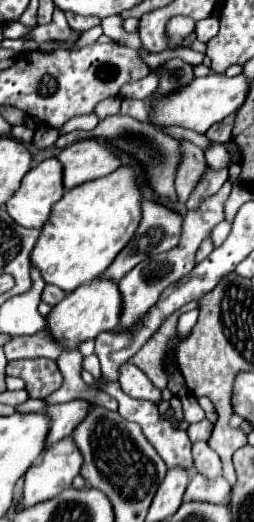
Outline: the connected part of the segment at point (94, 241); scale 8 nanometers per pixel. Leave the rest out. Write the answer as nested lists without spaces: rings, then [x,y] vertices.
[[[120,167],[106,177],[68,189],[40,231],[30,255],[32,267],[40,271],[48,285],[56,285],[66,293],[90,283],[108,269],[114,257],[132,239],[140,223],[140,203],[142,197],[134,183],[132,167]]]

